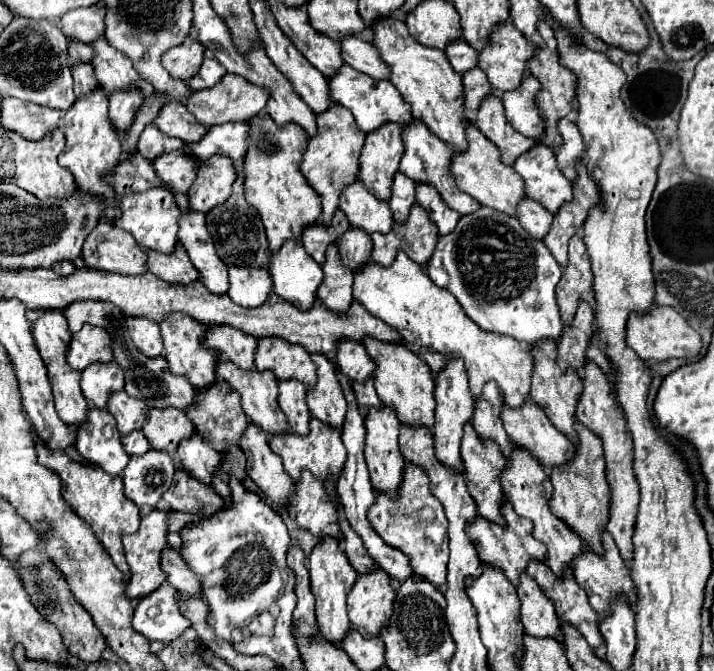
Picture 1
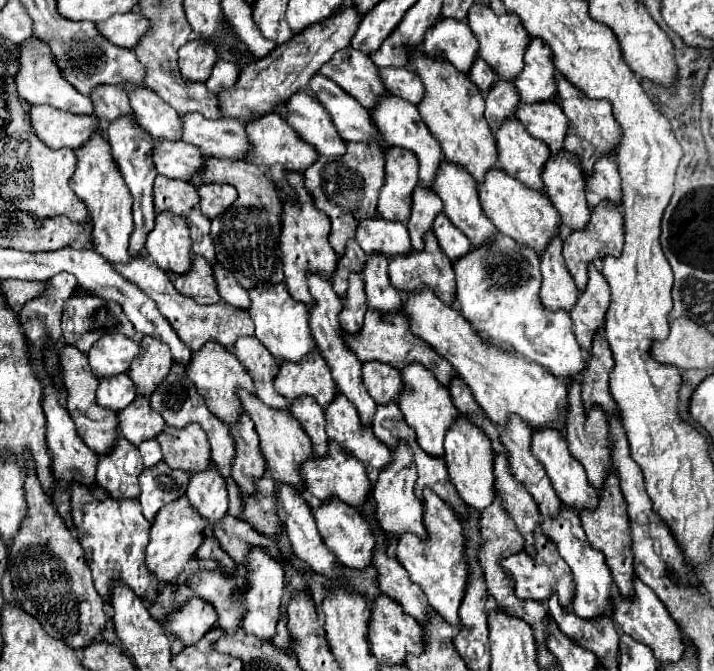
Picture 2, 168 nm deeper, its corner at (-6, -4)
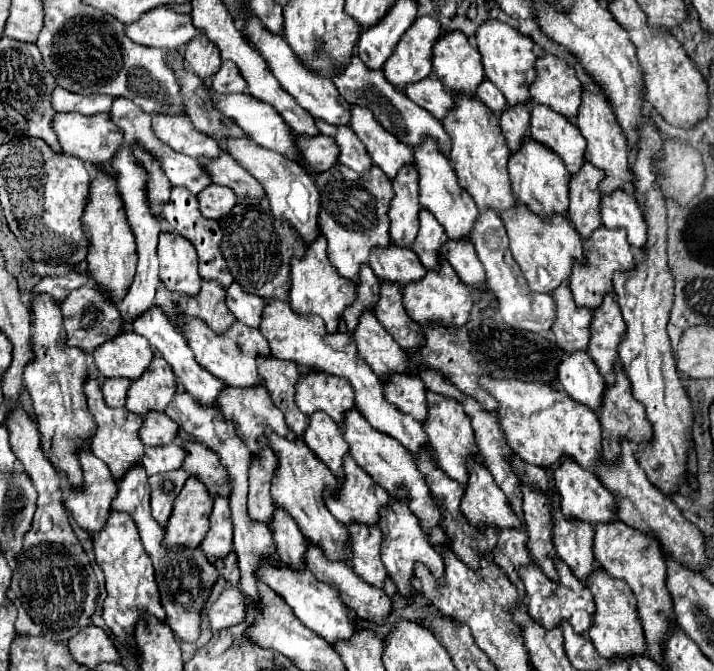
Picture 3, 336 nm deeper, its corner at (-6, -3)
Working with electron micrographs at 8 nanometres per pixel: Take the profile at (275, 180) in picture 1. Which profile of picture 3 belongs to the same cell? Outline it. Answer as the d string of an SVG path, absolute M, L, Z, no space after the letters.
M318 236L312 244L306 246L304 260L292 262L292 288L290 288L290 308L296 314L314 314L326 322L330 334L338 332L338 318L344 318L346 306L354 302L354 282L340 278L332 268L326 254L326 238Z

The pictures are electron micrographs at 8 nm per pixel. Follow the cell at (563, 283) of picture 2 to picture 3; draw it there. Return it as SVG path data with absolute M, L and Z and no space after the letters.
M562 284L558 290L552 292L556 300L556 322L554 322L554 336L558 346L564 352L580 352L588 348L590 342L590 322L592 312L574 306L574 298L570 294L568 284Z

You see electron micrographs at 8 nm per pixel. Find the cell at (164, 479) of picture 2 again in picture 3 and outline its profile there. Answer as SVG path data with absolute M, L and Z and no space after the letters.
M184 470L156 474L148 478L152 488L152 516L158 524L166 526L174 508L174 498L180 494L186 478L188 474Z

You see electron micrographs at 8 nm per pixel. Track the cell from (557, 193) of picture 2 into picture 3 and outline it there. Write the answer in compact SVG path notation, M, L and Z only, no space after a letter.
M584 164L578 174L570 180L570 212L568 218L576 226L582 238L590 238L590 234L602 224L598 214L602 192L598 184L602 182L604 174L592 164Z

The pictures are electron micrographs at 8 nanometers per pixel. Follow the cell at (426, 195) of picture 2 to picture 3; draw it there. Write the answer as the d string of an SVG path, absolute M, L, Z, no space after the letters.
M420 210L420 232L418 232L418 238L412 246L412 250L418 254L420 262L428 270L438 270L440 248L446 242L448 242L448 236L442 230L440 222L428 210Z

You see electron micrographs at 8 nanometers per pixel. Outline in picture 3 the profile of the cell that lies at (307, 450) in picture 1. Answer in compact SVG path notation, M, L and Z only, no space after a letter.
M344 458L346 480L340 482L336 496L326 496L326 506L342 522L358 522L366 526L376 526L384 506L392 502L390 494L382 486L374 486L374 480L366 470L362 470L354 458Z

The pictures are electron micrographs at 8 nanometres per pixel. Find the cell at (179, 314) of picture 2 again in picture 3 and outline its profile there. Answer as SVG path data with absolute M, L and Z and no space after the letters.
M180 314L180 316L184 318L182 330L186 330L188 346L196 354L196 360L198 360L200 366L204 366L210 374L214 374L216 378L220 378L228 386L236 386L236 388L264 386L264 378L260 378L256 360L268 358L270 346L268 346L266 338L262 336L260 330L252 330L242 322L236 322L228 332L218 336L212 330L208 330L208 326L202 320L192 318L192 316L184 316L184 314Z

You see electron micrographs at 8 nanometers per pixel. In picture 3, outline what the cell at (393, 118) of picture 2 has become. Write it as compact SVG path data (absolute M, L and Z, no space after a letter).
M432 138L424 140L424 144L416 150L414 158L416 158L418 172L420 172L420 204L422 204L422 208L426 208L434 214L434 218L442 224L448 238L470 240L470 232L474 230L474 224L478 218L478 208L476 208L474 200L470 198L470 194L466 194L458 186L450 160L444 154L440 154L438 144Z

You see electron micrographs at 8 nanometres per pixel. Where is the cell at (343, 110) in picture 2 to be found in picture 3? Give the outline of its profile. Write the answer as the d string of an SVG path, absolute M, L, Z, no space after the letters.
M352 106L350 128L364 142L374 164L380 166L390 180L394 180L402 166L414 164L414 150L398 142L398 138L378 126L370 110L362 110L362 106Z

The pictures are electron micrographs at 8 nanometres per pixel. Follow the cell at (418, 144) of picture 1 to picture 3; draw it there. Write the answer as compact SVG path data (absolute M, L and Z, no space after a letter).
M486 210L484 214L480 214L472 234L474 234L472 244L476 248L476 254L486 268L488 288L498 296L500 316L514 328L522 328L522 330L530 330L530 332L548 332L556 318L554 298L550 294L536 294L528 288L528 282L524 280L518 264L510 256L506 228L504 228L504 222L498 218L498 214L494 210Z

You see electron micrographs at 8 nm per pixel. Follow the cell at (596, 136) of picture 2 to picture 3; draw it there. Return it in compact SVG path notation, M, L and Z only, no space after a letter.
M590 90L582 92L582 106L580 106L578 116L576 116L576 126L580 128L582 136L588 142L588 148L584 154L586 162L590 162L596 168L606 172L606 178L600 184L602 194L612 194L614 190L632 190L634 178L632 178L632 170L628 168L630 146L628 146L628 140L626 140L626 136L624 136L624 132L616 120L616 114L610 108L608 98L602 92L590 92Z

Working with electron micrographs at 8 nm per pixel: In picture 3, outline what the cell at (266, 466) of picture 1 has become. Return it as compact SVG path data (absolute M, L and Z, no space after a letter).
M308 546L306 566L308 566L308 570L310 570L318 580L322 580L322 582L326 582L326 584L330 584L332 588L338 590L338 594L342 596L342 600L346 602L346 606L348 606L350 610L354 610L356 618L382 624L382 622L388 618L388 614L392 612L392 600L386 596L384 590L374 588L374 586L362 582L362 578L358 578L358 576L354 574L354 570L348 568L344 562L332 562L332 560L328 560L318 546Z

